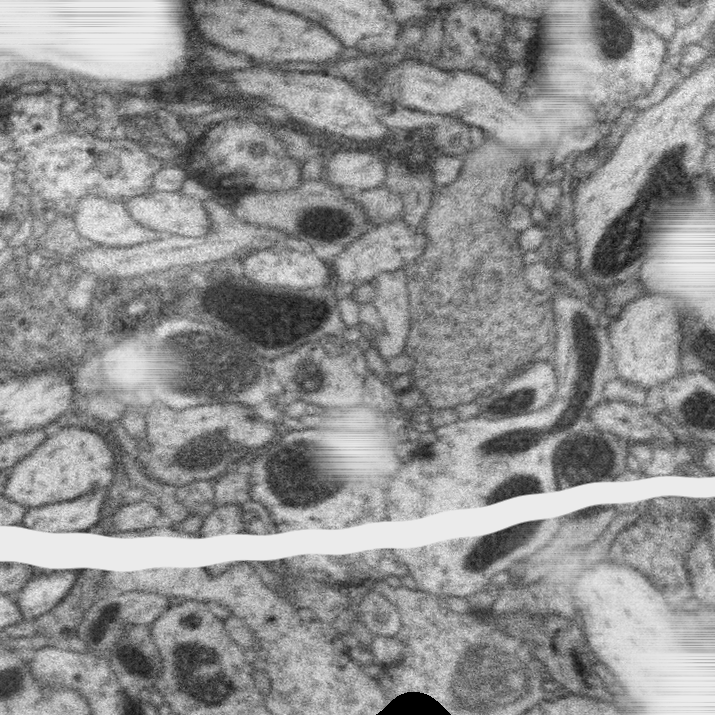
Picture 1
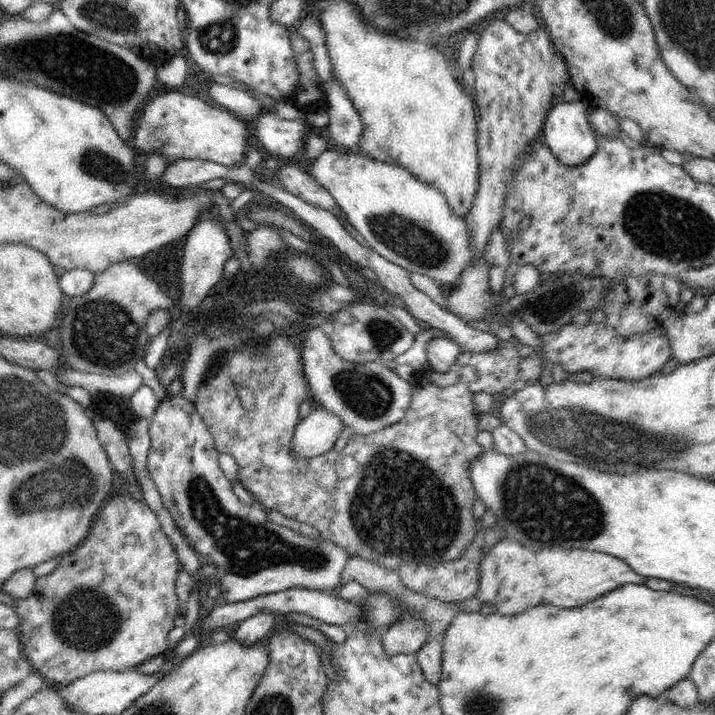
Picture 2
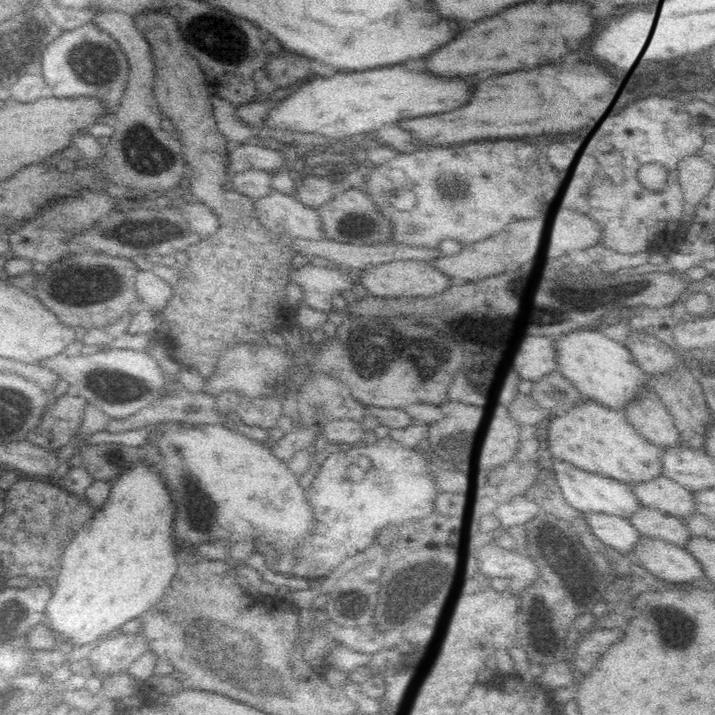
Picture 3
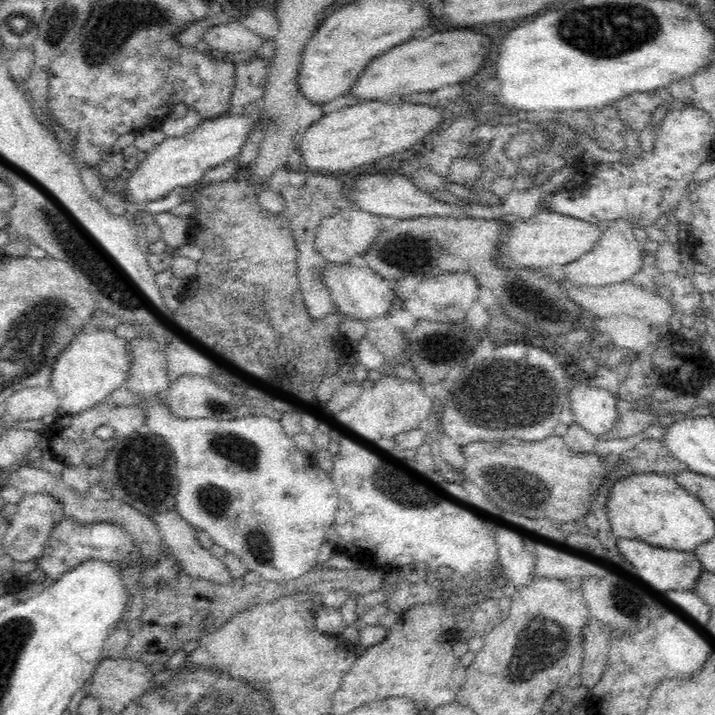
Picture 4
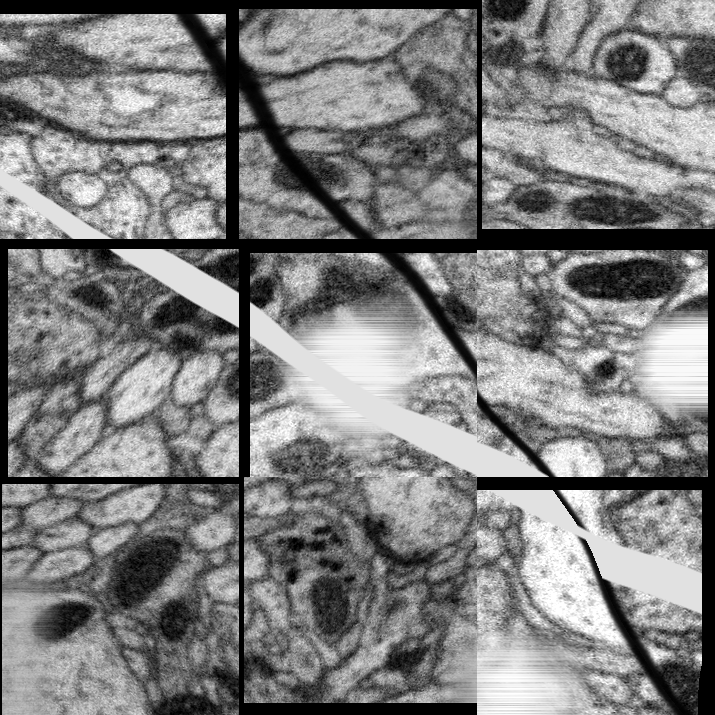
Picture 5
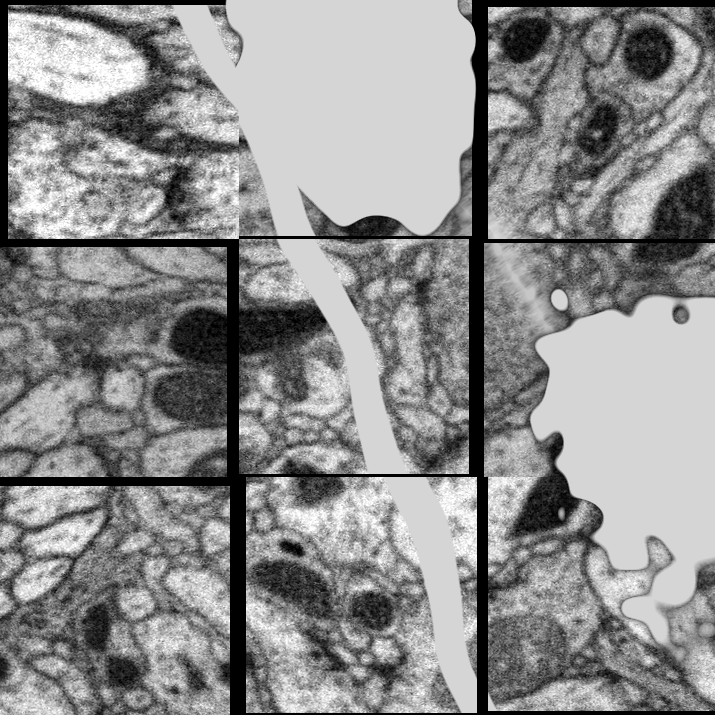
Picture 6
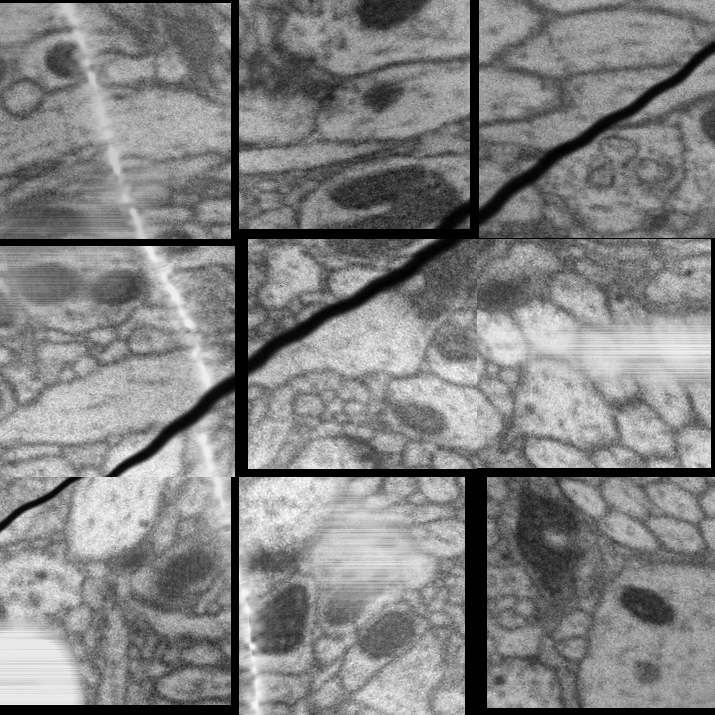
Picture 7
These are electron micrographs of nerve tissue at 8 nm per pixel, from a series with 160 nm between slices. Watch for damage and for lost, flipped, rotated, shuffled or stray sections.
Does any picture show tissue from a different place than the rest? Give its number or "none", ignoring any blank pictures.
2

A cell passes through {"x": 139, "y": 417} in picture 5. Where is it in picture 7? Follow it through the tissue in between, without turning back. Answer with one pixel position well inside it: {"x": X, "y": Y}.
{"x": 549, "y": 332}

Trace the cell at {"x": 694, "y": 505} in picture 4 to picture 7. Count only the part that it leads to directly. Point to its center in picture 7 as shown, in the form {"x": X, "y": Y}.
{"x": 554, "y": 401}

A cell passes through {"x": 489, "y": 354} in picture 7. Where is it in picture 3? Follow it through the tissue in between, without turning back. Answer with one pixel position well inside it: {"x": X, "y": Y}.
{"x": 532, "y": 357}

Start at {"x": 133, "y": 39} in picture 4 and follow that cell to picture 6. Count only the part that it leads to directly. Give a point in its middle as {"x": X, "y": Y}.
{"x": 654, "y": 59}

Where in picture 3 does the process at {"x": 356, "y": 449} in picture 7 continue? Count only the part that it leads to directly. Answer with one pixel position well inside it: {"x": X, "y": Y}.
{"x": 400, "y": 488}

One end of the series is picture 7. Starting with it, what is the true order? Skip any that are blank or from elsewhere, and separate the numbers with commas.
7, 5, 3, 6, 1, 4

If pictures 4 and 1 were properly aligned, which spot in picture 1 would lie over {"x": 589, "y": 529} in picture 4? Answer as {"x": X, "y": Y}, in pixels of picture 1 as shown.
{"x": 114, "y": 500}

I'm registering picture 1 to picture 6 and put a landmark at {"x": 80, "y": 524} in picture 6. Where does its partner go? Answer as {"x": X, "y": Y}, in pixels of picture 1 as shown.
{"x": 101, "y": 488}

